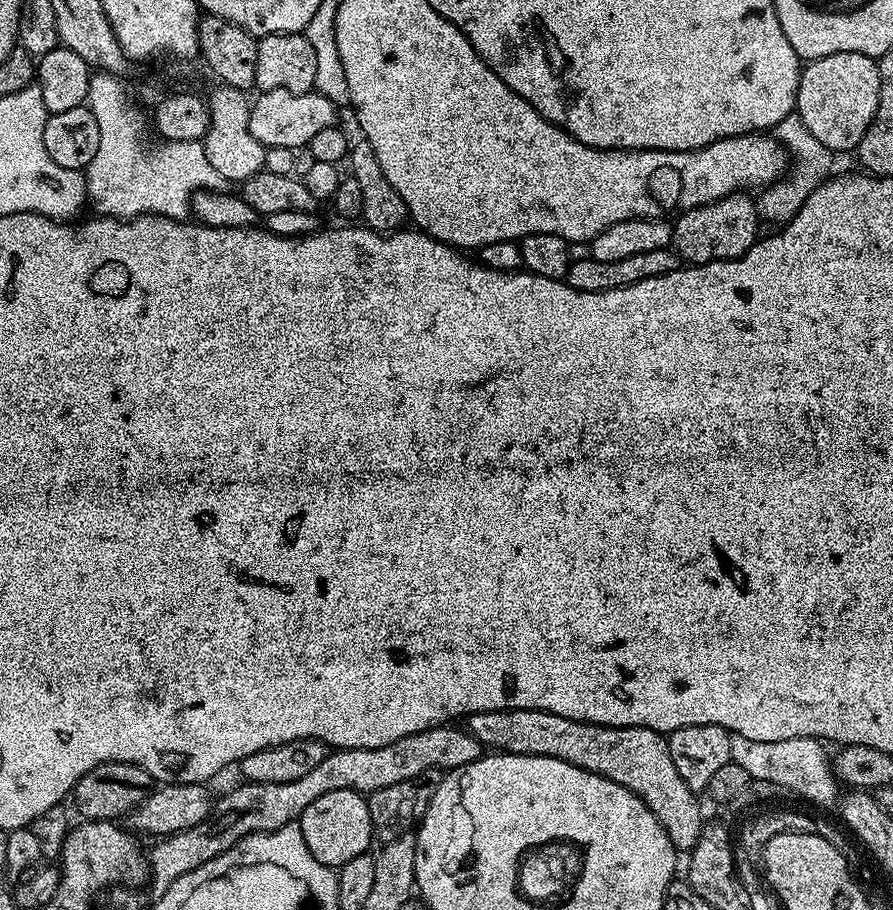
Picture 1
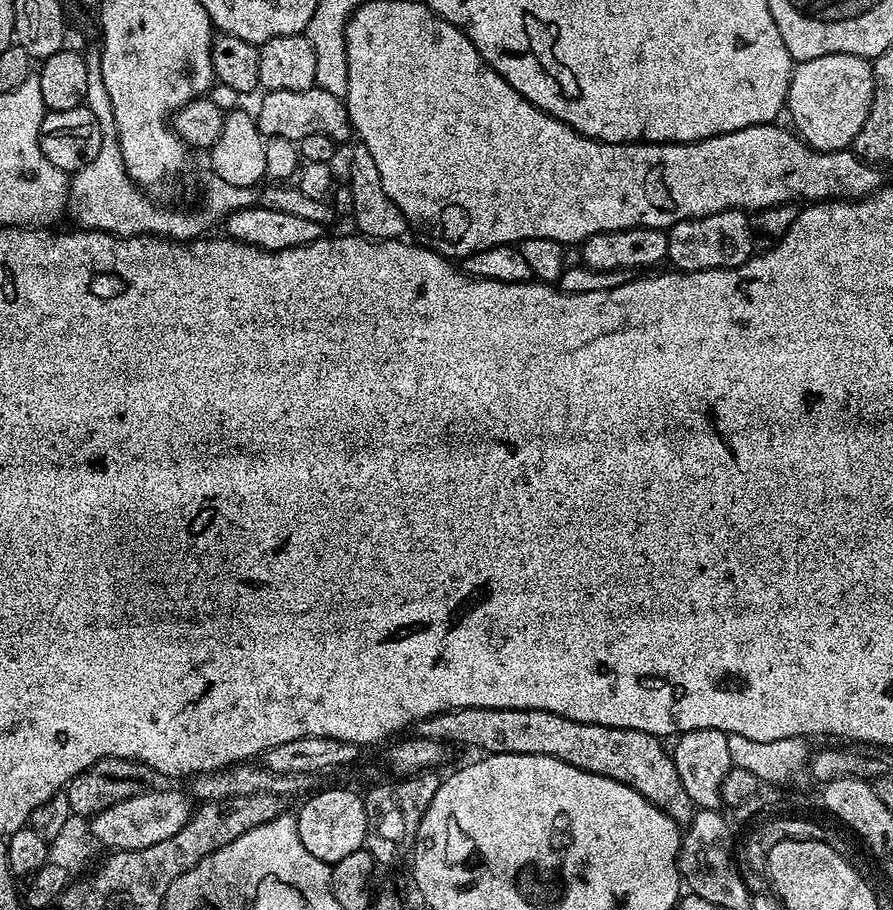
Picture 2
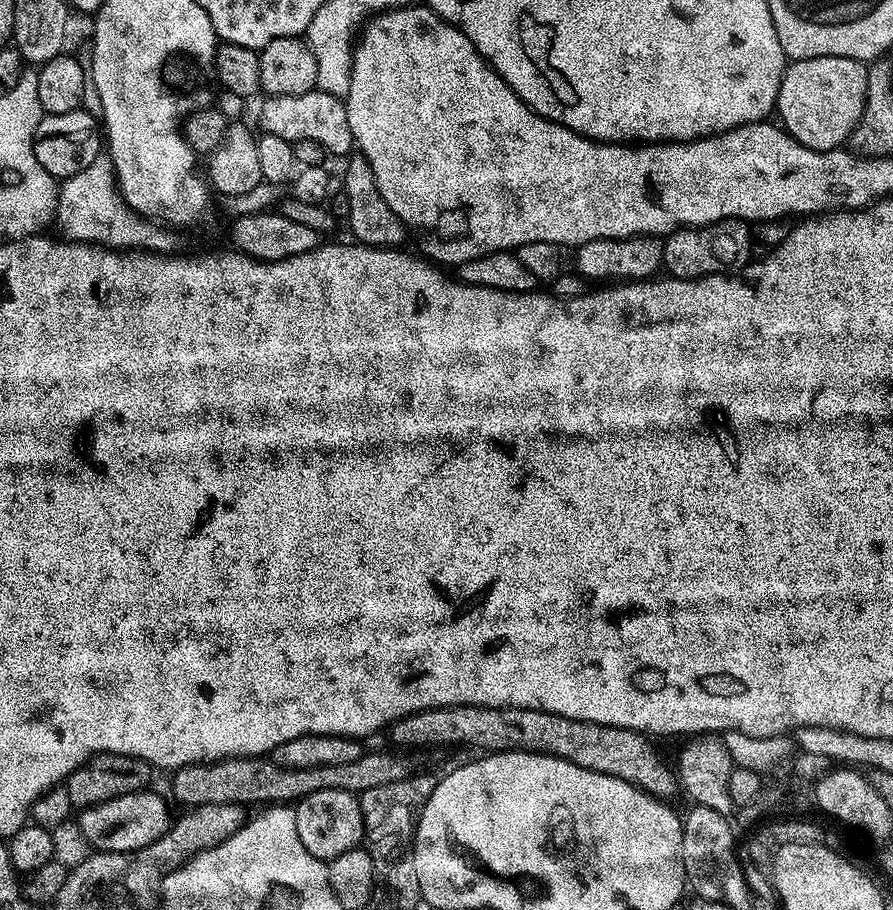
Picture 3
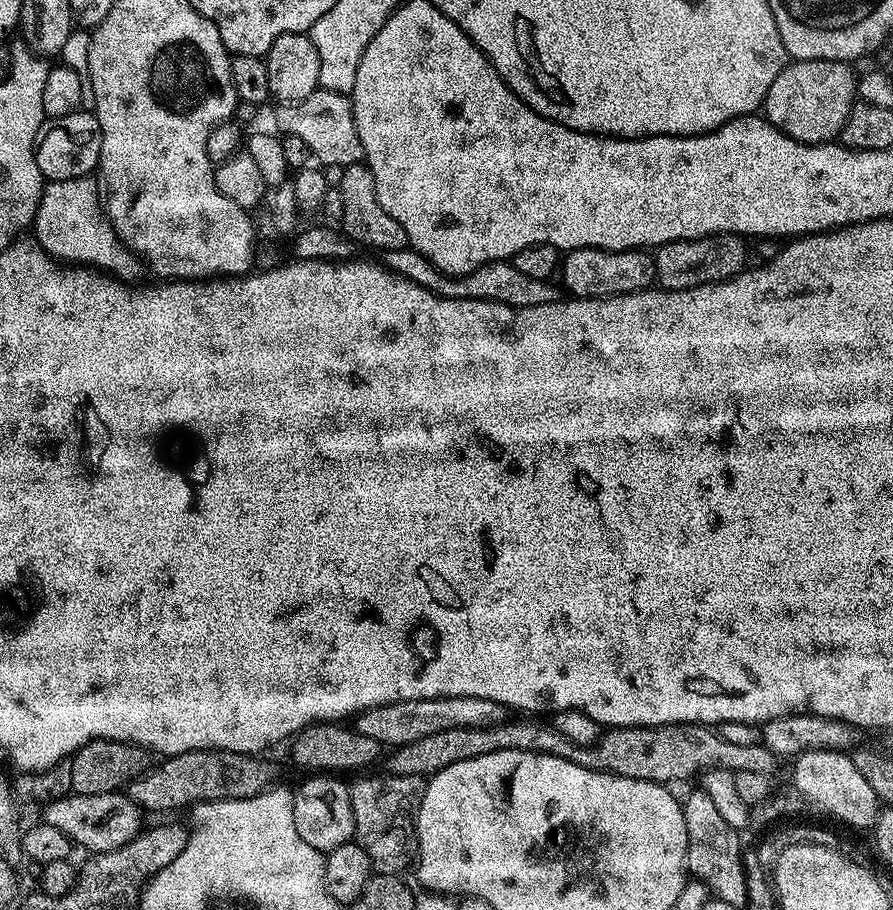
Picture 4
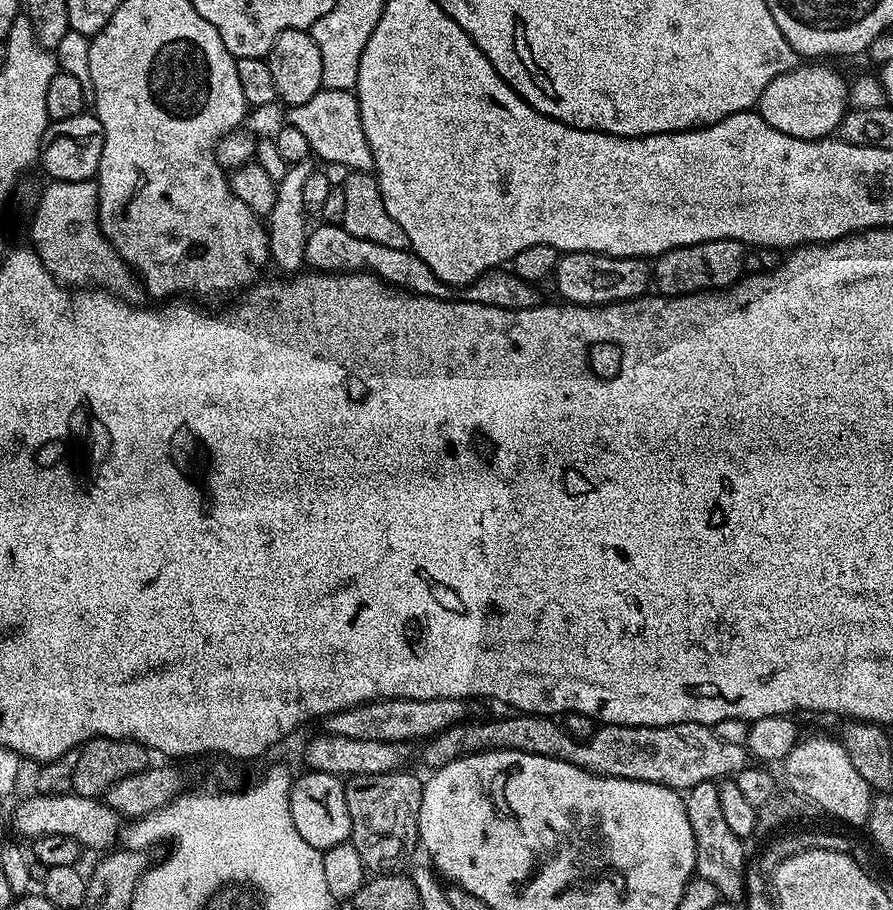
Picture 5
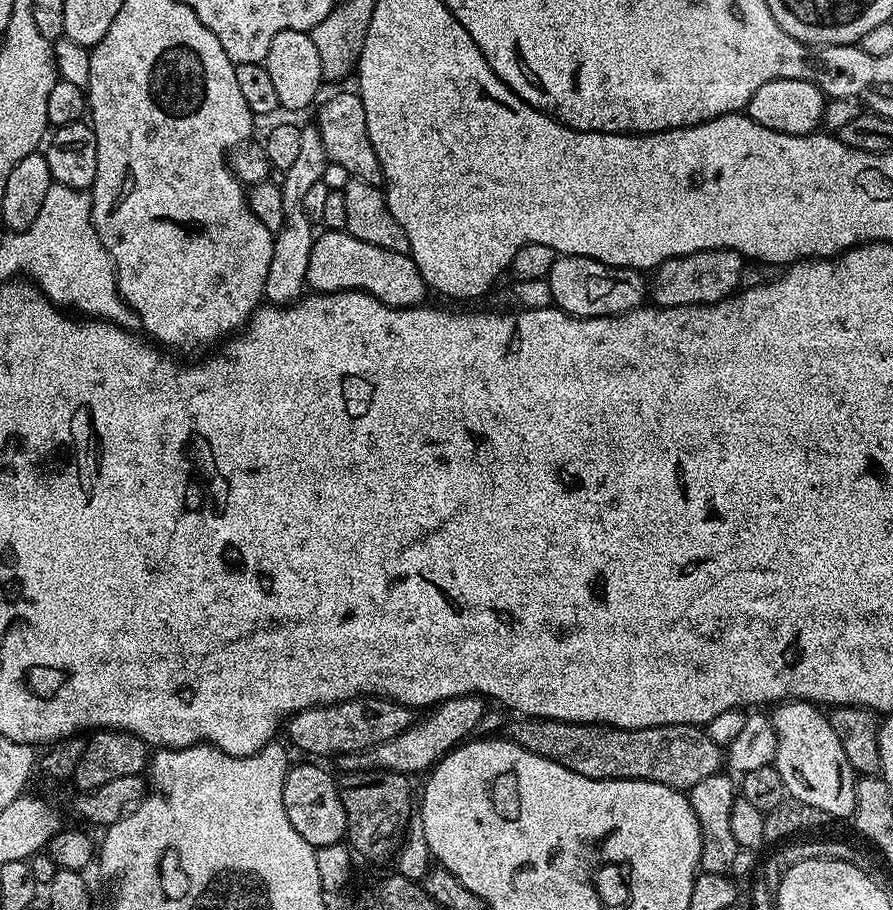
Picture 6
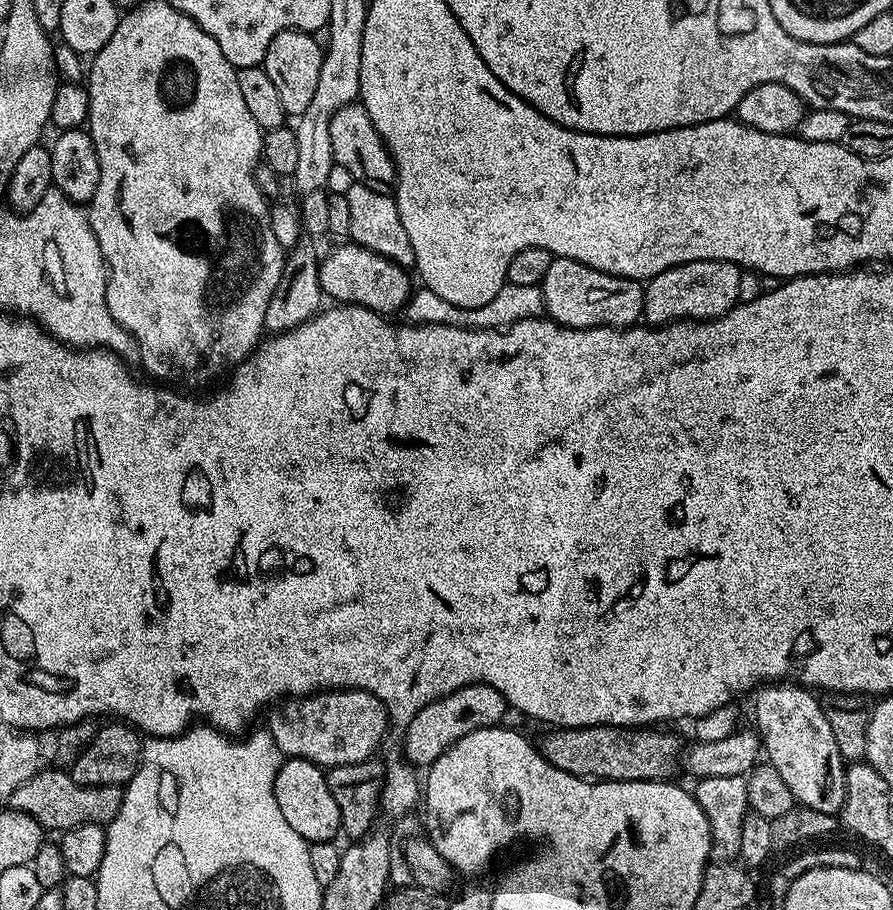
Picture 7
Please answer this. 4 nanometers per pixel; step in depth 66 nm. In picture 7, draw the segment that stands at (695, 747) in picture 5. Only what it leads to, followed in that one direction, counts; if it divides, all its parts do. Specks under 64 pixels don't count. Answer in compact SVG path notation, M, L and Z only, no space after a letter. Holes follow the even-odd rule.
M598 724L595 726L589 726L586 728L565 728L563 726L553 727L545 734L541 740L538 740L538 747L540 749L541 756L546 758L546 762L553 764L558 770L566 770L572 776L583 776L585 778L591 778L593 781L599 782L601 780L662 780L667 781L669 778L678 772L678 765L682 760L682 747L680 748L680 740L676 736L671 736L668 732L656 732L660 730L637 730L632 726L609 726L607 724Z

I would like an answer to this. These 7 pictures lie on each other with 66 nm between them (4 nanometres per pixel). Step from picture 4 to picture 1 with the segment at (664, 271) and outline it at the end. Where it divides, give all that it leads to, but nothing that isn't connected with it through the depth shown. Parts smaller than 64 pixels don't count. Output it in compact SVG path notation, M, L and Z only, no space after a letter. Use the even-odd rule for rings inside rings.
M735 192L718 202L679 213L672 224L672 248L681 261L692 266L706 266L715 260L739 260L748 253L752 244L757 243L756 224L758 225L758 217L755 199L744 192Z

